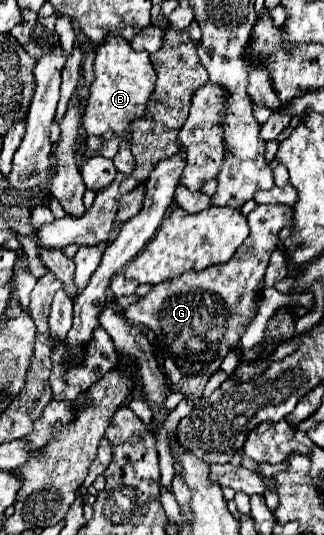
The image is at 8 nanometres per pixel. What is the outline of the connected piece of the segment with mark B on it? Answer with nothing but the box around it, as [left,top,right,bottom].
[83,36,155,136]

